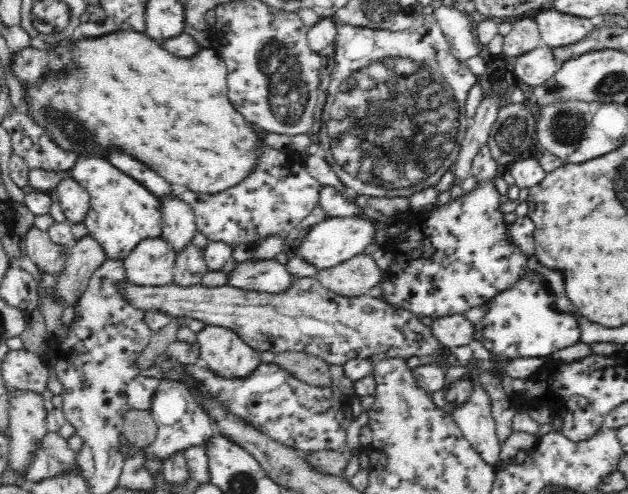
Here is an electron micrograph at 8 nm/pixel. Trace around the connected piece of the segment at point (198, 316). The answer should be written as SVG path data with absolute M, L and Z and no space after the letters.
M296 277L291 288L284 293L257 292L228 285L220 288L207 288L202 285L142 287L131 284L127 278L122 279L122 282L115 286L124 301L134 309L144 312L154 310L164 313L170 318L187 317L188 321L195 319L207 326L227 328L238 334L242 342L260 354L272 352L274 355L278 355L287 351L306 353L327 361L330 365L339 364L340 366L346 364L348 360L354 359L371 360L375 366L382 360L407 361L416 357L421 359L421 364L430 364L442 369L445 375L448 368L446 362L452 360L447 356L447 348L434 337L430 327L423 325L410 312L392 307L380 297L340 296L324 289L319 280L313 277Z

